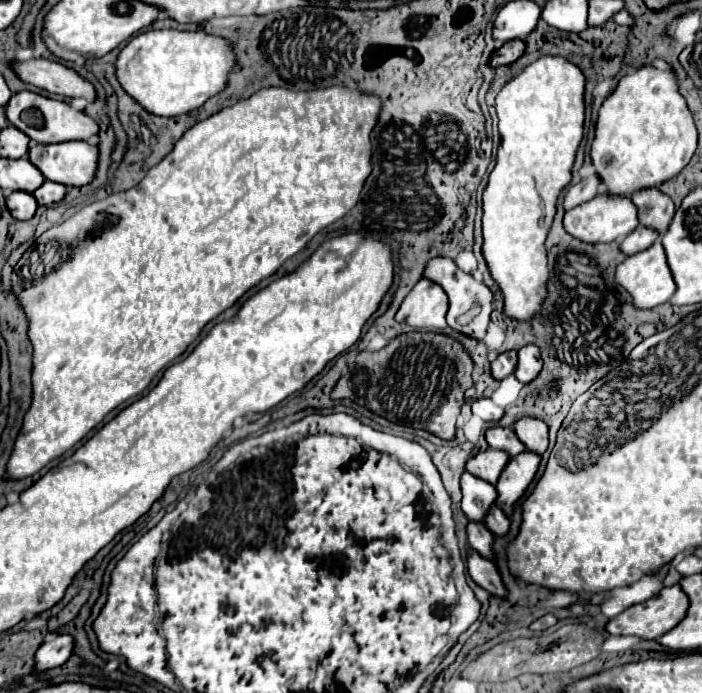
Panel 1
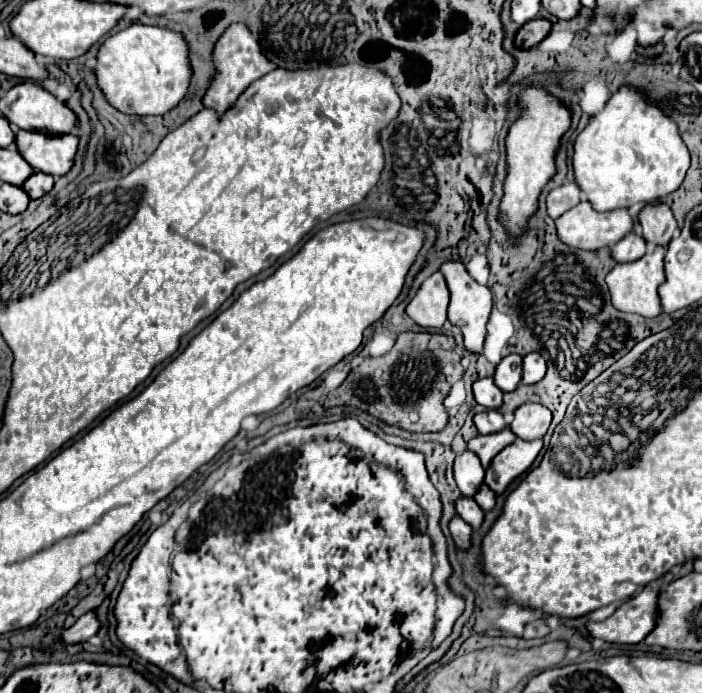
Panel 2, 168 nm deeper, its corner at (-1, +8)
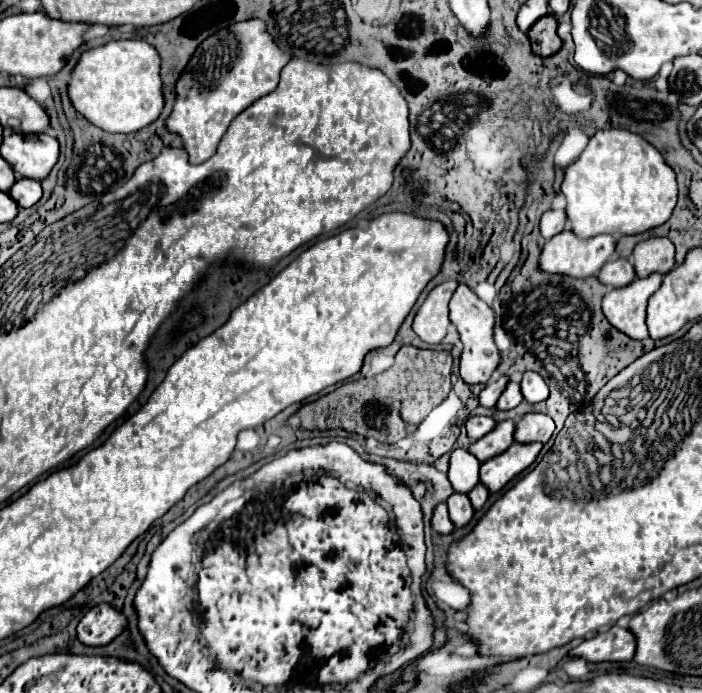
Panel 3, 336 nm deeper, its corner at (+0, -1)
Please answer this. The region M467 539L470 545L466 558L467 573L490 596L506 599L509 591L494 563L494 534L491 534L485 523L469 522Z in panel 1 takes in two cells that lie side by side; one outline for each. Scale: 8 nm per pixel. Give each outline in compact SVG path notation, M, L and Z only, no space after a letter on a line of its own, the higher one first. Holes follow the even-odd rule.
M469 522L467 539L470 549L492 562L496 561L493 547L495 536L487 529L485 523Z
M470 549L466 558L467 573L476 585L486 590L490 596L506 599L509 595L508 588L500 576L500 572L492 560L480 556Z

